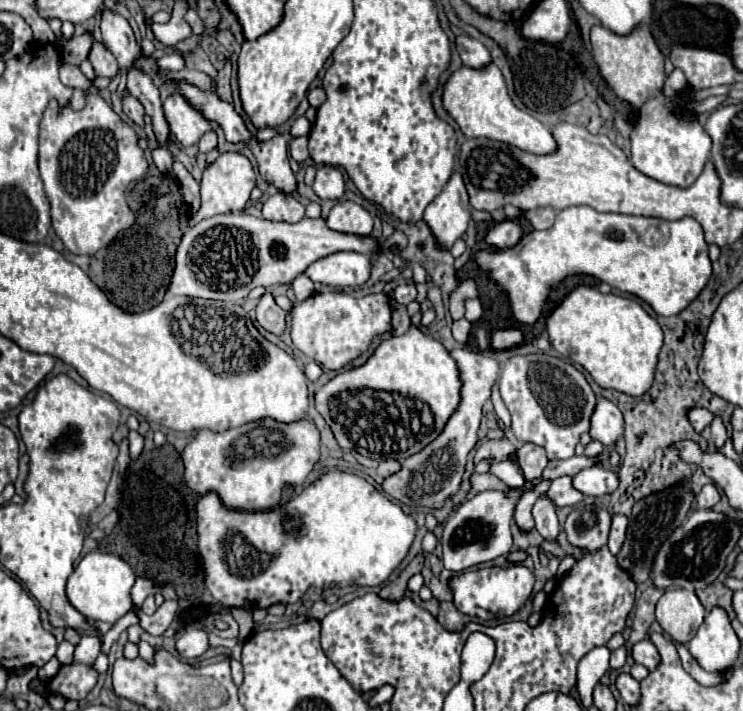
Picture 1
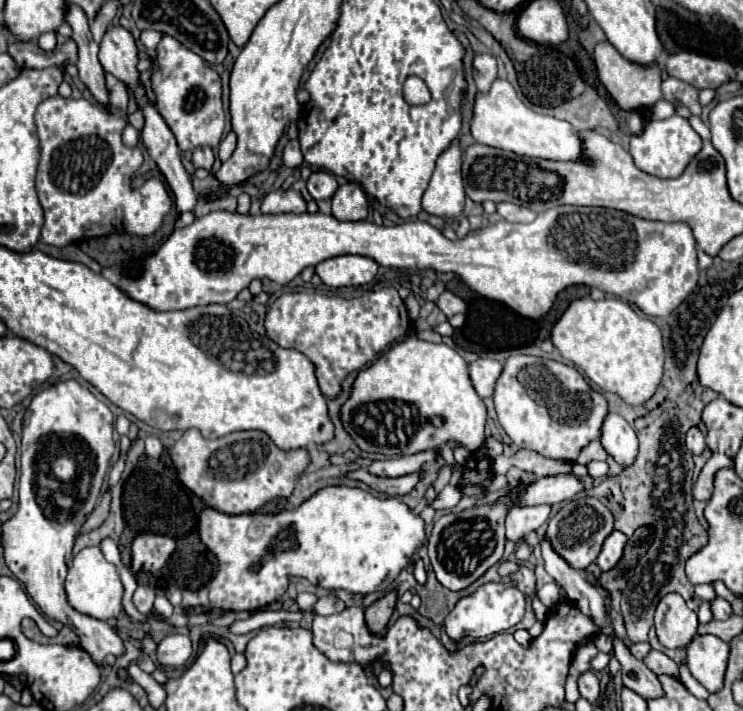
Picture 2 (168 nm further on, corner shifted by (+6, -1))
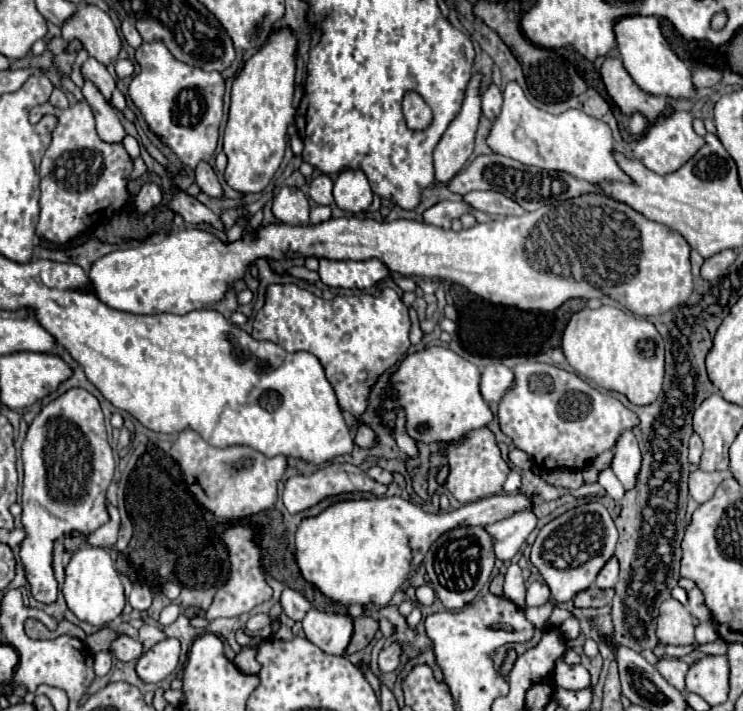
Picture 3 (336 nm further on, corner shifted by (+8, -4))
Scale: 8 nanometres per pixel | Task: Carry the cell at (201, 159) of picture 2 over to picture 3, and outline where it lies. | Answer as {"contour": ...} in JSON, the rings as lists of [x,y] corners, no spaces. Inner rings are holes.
{"contour":[[[201,161],[195,169],[195,181],[201,187],[203,193],[207,193],[209,197],[223,197],[223,189],[211,169],[211,165],[207,161]]]}

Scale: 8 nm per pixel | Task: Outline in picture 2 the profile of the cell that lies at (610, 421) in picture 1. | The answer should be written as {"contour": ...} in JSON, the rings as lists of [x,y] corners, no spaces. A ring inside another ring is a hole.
{"contour":[[[609,412],[609,418],[605,418],[605,426],[601,430],[601,444],[605,446],[609,456],[621,466],[631,466],[639,452],[639,440],[635,430],[625,418],[615,412]]]}

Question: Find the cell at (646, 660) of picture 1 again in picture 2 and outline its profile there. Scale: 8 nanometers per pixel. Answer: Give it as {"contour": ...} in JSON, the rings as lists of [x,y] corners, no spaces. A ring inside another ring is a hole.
{"contour":[[[651,650],[649,656],[645,658],[645,664],[657,674],[657,676],[671,676],[671,678],[677,678],[679,680],[679,664],[675,660],[671,660],[667,654],[663,652],[657,652],[657,650]]]}

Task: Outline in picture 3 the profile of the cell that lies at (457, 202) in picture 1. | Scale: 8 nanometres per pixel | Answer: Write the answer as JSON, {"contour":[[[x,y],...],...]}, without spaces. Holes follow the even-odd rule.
{"contour":[[[473,75],[467,85],[467,93],[463,99],[463,107],[459,115],[451,121],[449,129],[441,137],[439,145],[433,153],[435,163],[435,179],[437,183],[449,183],[465,165],[469,155],[473,153],[473,139],[481,115],[481,99],[477,95],[481,75]]]}

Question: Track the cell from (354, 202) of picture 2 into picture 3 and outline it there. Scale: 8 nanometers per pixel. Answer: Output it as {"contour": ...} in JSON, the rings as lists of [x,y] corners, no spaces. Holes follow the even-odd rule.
{"contour":[[[343,171],[333,187],[335,203],[341,211],[363,213],[371,205],[373,193],[363,171]]]}

